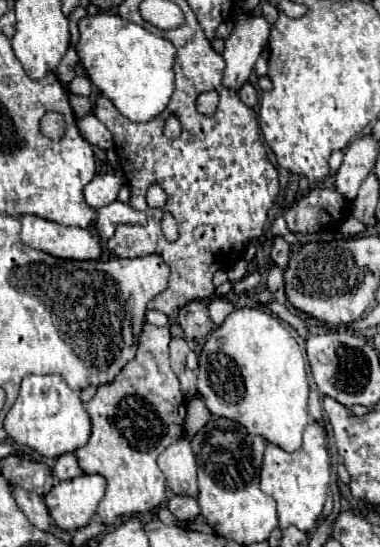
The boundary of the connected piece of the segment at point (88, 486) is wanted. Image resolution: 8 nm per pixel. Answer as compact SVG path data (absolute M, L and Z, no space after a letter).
M82 474L76 480L58 482L44 496L54 526L60 530L78 530L86 526L94 518L96 506L104 498L104 490L106 480L98 474Z

